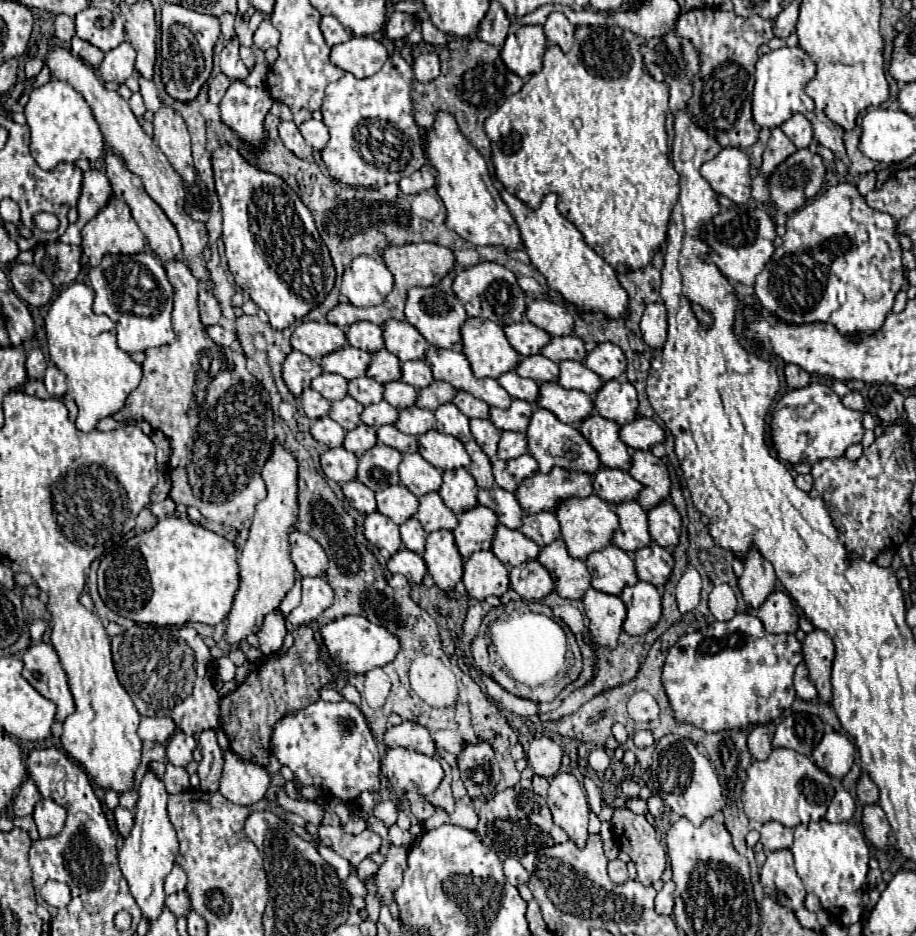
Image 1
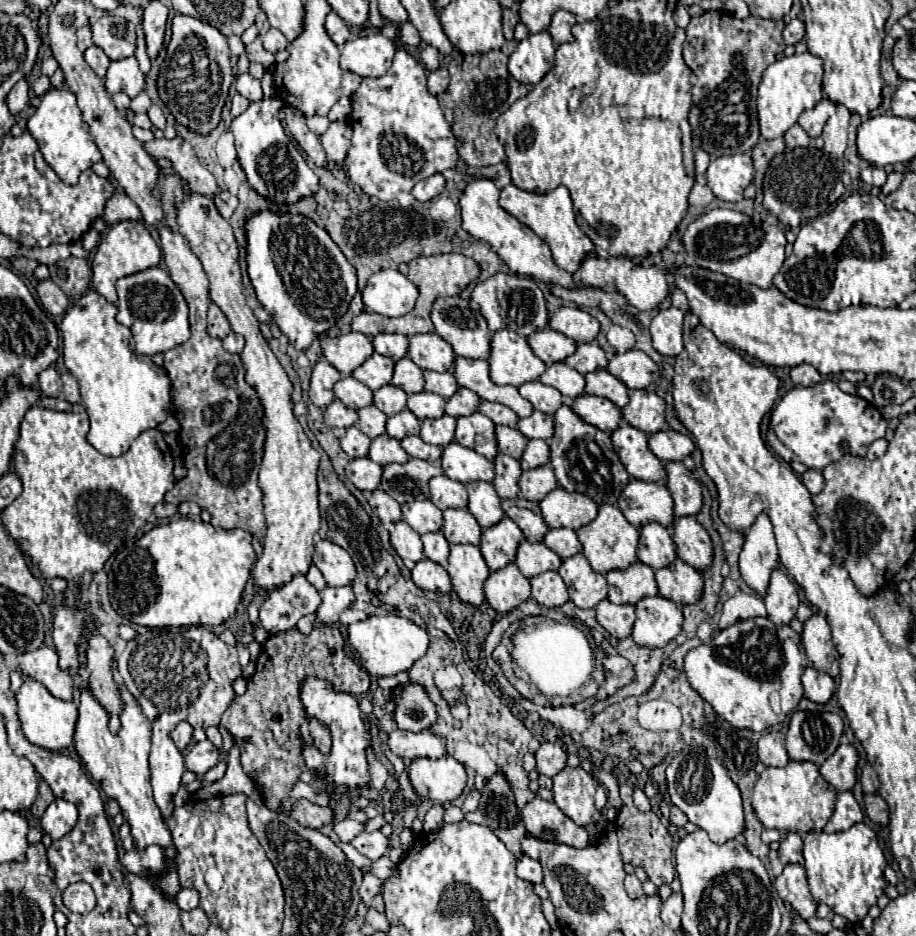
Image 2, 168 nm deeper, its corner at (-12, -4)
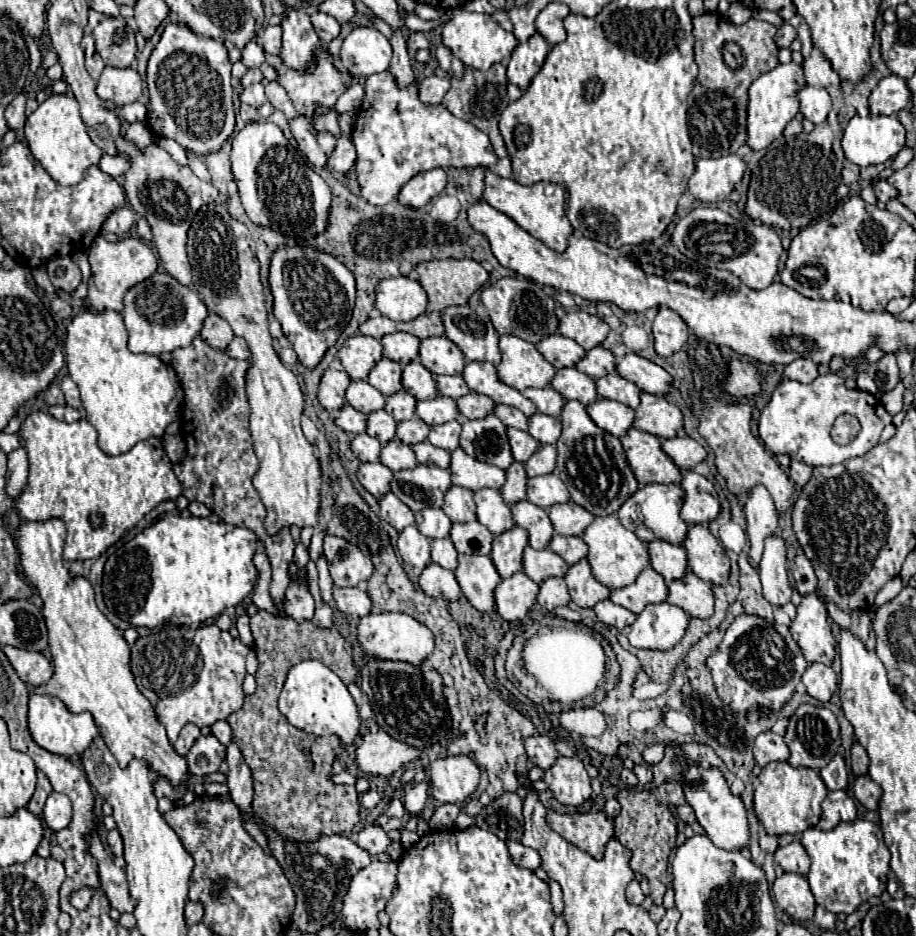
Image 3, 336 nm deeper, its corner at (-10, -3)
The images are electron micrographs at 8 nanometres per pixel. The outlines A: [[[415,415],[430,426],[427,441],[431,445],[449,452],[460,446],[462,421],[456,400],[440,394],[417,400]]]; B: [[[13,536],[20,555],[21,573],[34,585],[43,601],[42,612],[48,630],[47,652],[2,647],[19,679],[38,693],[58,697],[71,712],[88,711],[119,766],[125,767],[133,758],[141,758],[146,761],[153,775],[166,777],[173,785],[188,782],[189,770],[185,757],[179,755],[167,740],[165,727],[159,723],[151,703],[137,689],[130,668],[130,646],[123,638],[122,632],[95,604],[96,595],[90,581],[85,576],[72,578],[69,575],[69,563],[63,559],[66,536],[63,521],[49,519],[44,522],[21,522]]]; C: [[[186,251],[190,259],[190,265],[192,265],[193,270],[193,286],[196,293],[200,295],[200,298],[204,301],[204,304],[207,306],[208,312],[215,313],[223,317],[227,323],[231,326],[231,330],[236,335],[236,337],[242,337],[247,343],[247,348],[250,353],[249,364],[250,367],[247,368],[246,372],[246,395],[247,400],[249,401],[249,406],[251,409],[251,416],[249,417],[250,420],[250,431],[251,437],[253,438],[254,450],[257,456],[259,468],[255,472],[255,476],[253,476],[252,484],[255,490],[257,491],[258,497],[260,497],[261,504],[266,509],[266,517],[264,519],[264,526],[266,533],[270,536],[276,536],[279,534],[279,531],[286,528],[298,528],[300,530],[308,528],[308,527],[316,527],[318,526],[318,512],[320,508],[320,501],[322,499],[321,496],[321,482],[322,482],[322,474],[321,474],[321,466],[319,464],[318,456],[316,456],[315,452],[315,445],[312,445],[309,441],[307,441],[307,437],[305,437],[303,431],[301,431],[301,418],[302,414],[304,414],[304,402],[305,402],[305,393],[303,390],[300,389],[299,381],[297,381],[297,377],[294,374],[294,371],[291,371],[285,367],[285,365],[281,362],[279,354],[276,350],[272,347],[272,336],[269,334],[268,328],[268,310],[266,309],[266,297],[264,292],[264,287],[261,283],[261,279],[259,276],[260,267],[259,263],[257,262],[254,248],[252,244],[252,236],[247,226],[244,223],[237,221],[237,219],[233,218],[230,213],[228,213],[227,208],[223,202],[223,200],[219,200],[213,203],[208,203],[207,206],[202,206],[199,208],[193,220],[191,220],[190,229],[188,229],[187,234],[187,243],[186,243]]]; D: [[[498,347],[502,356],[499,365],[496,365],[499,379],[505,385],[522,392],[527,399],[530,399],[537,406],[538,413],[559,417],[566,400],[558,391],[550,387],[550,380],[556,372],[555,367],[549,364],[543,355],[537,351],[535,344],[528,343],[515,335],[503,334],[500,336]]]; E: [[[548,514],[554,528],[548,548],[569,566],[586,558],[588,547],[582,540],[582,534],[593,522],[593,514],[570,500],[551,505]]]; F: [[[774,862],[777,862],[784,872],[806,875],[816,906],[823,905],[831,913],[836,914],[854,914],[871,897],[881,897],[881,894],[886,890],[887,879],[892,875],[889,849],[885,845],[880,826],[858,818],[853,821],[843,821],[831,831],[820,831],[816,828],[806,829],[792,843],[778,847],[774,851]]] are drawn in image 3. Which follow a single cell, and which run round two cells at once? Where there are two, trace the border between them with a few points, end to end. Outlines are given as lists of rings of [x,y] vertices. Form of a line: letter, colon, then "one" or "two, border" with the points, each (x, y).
A: two, border (460, 419), (453, 418), (430, 426)
B: two, border (47, 652), (54, 667), (54, 673), (47, 683), (41, 684), (34, 689)
C: one
D: two, border (549, 386), (530, 386), (522, 392)
E: two, border (554, 532), (556, 531), (567, 536), (581, 537)
F: two, border (798, 837), (809, 858), (807, 875)

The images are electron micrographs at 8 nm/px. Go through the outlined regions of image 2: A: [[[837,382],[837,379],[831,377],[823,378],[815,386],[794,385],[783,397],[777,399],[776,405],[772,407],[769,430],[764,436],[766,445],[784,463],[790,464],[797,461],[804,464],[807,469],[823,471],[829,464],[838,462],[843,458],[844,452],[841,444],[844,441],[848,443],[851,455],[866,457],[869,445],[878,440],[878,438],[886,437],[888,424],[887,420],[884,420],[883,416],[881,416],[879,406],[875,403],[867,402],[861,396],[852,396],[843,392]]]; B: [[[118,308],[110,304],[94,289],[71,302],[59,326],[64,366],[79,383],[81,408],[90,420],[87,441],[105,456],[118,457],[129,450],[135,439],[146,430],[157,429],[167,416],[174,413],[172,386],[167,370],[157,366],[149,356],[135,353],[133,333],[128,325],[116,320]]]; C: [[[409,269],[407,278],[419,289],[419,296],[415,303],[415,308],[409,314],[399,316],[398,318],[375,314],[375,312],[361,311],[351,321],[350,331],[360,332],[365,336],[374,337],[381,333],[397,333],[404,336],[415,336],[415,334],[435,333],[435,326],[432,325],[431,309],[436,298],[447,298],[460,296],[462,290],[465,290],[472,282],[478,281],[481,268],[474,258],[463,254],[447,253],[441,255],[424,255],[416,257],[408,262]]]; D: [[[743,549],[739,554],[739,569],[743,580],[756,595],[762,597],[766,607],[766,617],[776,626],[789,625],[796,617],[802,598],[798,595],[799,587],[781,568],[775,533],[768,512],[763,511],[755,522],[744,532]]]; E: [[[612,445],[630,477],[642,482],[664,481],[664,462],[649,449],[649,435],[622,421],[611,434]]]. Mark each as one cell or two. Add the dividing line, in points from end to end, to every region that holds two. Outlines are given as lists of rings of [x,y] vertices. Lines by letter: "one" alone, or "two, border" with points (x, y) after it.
A: one
B: one
C: one
D: two, border (780, 567), (776, 567), (770, 573), (768, 585), (763, 596)
E: one

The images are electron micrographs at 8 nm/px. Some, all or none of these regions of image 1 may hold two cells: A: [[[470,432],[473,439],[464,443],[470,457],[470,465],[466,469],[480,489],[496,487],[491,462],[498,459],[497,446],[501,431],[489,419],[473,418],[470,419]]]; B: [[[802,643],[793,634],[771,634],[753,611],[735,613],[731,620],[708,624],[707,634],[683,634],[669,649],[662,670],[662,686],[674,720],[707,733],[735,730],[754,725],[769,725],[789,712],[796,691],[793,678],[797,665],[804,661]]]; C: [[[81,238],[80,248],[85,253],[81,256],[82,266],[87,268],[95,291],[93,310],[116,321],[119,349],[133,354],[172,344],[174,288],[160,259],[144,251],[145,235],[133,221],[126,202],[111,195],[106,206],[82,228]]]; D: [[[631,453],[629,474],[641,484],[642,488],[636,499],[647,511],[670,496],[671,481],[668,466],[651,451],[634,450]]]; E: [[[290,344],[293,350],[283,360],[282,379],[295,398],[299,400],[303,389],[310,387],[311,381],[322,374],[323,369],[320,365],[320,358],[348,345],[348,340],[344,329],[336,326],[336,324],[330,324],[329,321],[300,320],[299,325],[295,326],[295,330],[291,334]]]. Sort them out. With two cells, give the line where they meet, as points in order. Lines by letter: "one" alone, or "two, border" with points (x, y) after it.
A: two, border (474, 438), (480, 449), (491, 460)
B: one
C: two, border (143, 251), (135, 253), (107, 252), (96, 265), (92, 265), (87, 260), (85, 253)
D: one
E: two, border (293, 350), (301, 351), (319, 361)

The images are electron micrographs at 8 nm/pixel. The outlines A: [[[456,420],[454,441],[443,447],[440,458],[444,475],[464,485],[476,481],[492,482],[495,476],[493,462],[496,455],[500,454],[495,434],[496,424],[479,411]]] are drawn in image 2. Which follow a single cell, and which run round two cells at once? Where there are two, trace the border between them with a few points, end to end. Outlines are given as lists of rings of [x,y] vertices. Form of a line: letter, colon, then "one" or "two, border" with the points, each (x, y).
A: two, border (454, 441), (474, 449), (493, 461)

